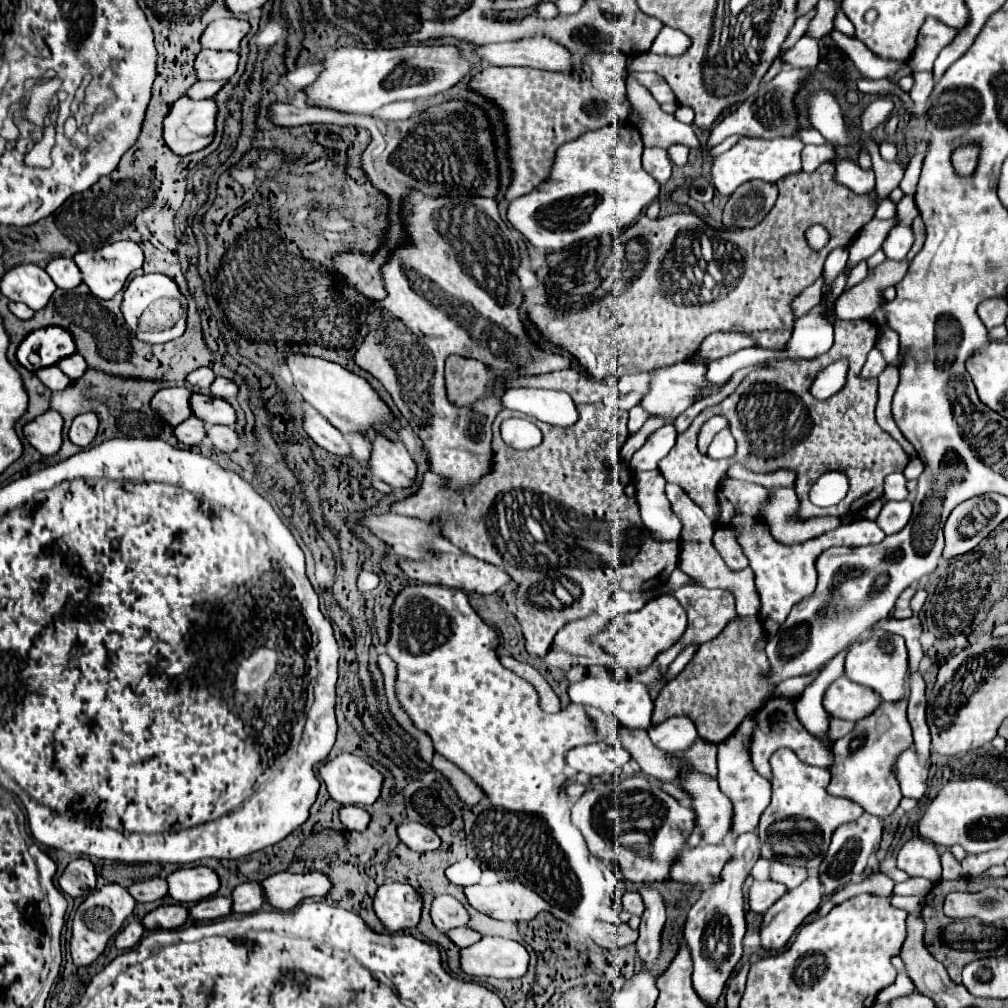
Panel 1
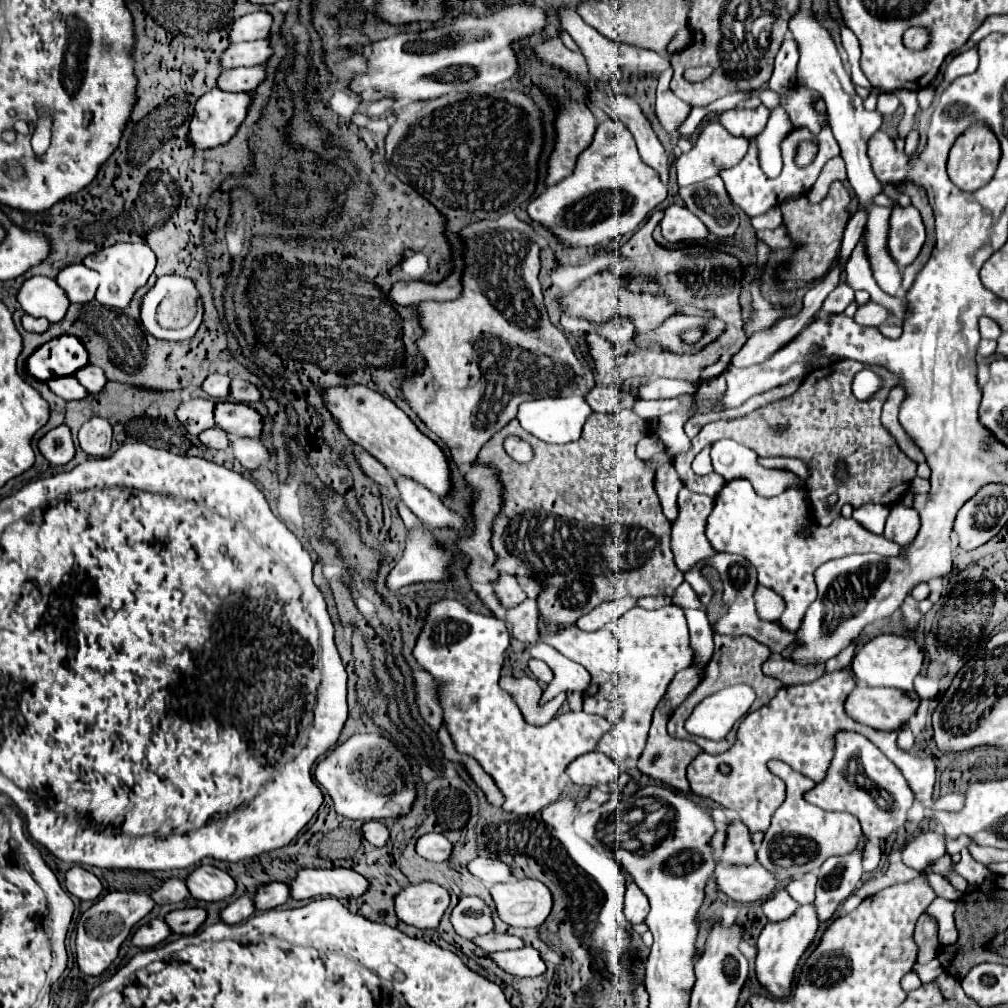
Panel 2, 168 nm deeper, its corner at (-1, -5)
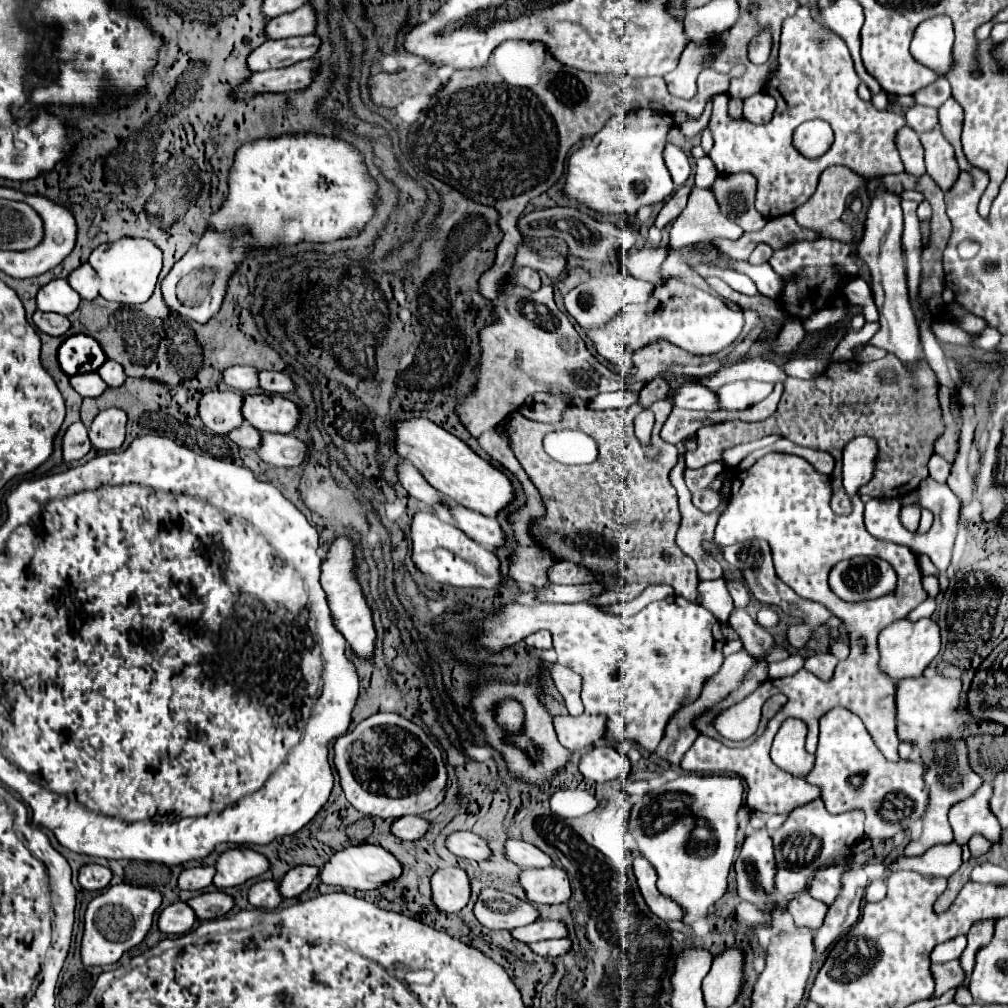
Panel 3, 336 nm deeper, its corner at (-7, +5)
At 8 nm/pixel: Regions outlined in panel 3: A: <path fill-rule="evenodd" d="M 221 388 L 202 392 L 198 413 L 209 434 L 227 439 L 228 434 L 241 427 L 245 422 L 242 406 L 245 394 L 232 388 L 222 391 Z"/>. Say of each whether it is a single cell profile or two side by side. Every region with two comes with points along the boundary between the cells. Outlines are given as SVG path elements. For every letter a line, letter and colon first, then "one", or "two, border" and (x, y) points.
A: one

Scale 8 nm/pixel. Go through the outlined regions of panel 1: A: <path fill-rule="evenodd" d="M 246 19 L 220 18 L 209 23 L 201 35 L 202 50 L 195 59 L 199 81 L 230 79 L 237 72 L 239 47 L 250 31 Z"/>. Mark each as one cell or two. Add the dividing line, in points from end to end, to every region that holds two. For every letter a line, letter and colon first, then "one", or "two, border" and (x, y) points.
A: two, border (202, 48), (220, 49), (237, 51)

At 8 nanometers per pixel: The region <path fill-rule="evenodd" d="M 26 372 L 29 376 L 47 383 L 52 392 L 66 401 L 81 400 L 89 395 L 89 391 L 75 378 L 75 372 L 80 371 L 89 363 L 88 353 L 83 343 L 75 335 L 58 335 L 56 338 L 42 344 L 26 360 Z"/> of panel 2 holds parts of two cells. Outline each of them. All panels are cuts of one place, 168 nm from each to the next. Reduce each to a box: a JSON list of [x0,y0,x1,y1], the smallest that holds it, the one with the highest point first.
[[26,335,89,382],[46,375,89,401]]

